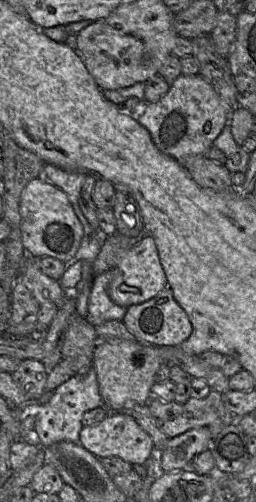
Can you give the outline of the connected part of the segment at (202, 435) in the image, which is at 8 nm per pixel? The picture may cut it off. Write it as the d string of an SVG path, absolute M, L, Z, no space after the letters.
M206 427L191 429L170 438L161 453L162 470L169 473L188 469L194 457L210 449L212 442L212 435Z

